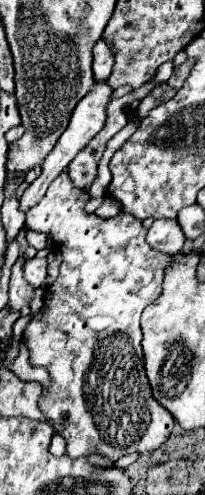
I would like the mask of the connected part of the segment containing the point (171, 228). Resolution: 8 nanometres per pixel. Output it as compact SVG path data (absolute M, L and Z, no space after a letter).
M155 220L147 232L147 242L165 254L177 254L183 248L185 234L177 220Z

